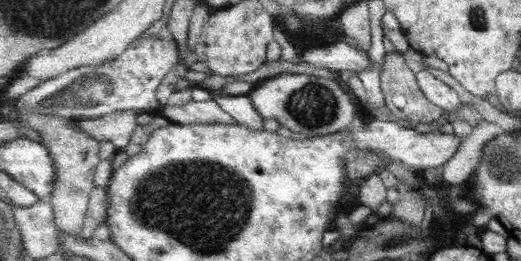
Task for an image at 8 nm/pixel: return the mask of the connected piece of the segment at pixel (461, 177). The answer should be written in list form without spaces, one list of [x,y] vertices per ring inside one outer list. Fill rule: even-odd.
[[[479,122],[474,132],[464,138],[465,142],[459,146],[453,158],[443,165],[443,181],[450,186],[466,184],[474,176],[482,156],[482,148],[495,130],[489,122]]]

